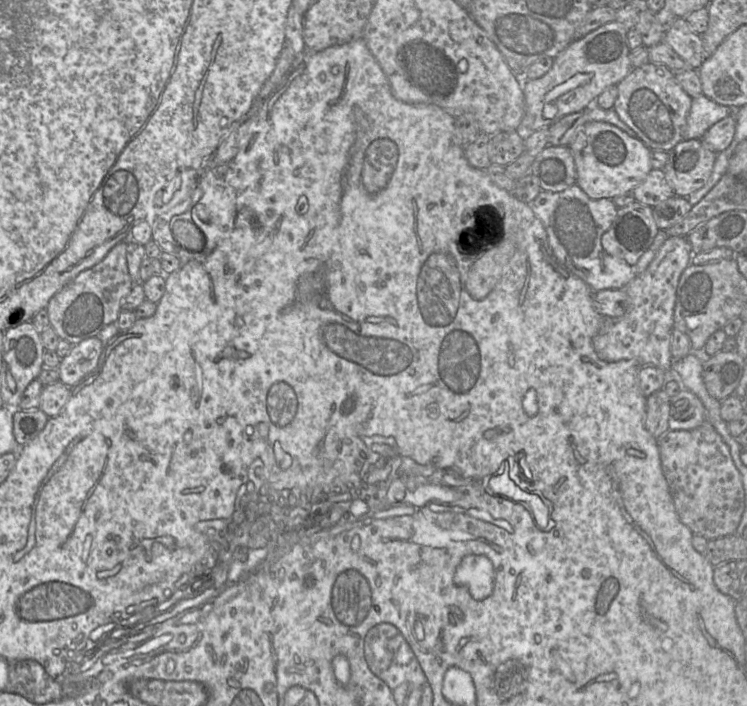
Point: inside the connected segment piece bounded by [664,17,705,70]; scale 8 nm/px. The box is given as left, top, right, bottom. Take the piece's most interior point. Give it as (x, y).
(687, 43)

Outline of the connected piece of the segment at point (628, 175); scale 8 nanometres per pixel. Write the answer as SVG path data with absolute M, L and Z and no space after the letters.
M607 122L586 123L569 148L573 153L577 171L576 184L592 199L612 199L633 191L653 169L651 149L638 137L631 137Z

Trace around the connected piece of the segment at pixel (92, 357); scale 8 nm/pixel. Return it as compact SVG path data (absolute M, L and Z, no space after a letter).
M90 337L73 345L59 364L59 381L69 388L75 385L97 368L103 349L104 344L98 337Z

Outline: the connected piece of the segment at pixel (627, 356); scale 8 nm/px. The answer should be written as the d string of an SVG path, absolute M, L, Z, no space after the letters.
M671 236L666 239L646 270L625 287L629 297L629 305L625 314L619 318L603 319L603 324L595 337L595 348L601 359L607 362L630 360L639 365L639 367L654 366L666 372L667 378L672 377L670 371L672 366L670 343L674 328L676 292L680 276L690 265L692 256L692 248L687 237Z

